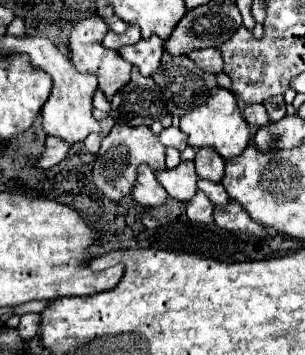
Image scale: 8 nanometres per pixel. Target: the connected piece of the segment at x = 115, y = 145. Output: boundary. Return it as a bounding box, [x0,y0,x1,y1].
[92,119,164,202]

